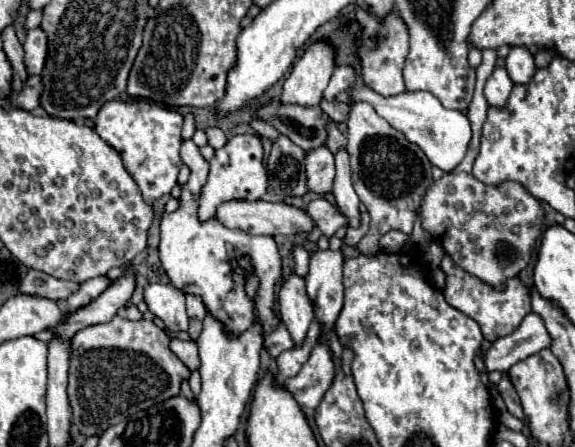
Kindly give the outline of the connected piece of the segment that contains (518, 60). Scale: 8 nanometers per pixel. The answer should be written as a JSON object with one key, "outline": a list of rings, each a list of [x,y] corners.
{"outline":[[[513,47],[505,59],[505,67],[513,83],[527,83],[535,75],[535,59],[531,51],[523,51],[523,47]]]}

